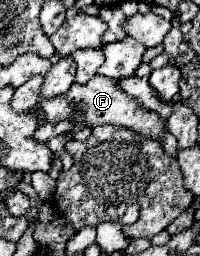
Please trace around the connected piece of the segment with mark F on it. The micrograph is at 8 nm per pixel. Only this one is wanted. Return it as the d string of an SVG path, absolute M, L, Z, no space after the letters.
M99 74L93 80L89 80L87 84L71 84L65 94L43 100L41 108L43 108L49 122L73 120L75 124L87 124L89 128L95 128L99 124L117 124L117 126L141 132L143 136L155 138L155 140L161 140L163 130L165 130L165 120L161 120L155 112L141 110L137 100L127 96L117 86L117 80L109 80L105 76L99 76Z

